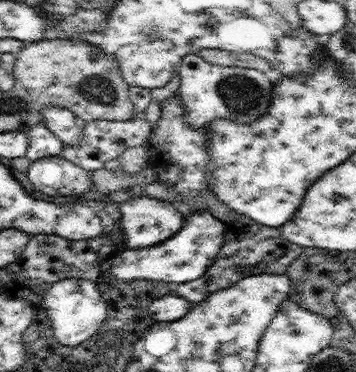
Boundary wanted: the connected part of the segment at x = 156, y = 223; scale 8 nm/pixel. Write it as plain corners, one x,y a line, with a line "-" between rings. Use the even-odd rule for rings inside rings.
142,194
120,201
123,236
128,249
142,249
162,243
176,235
186,216
178,213
173,203
158,201

